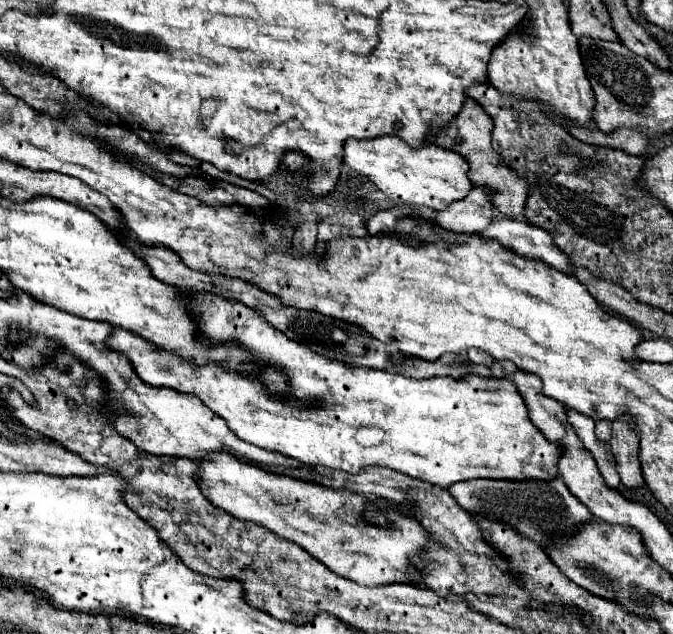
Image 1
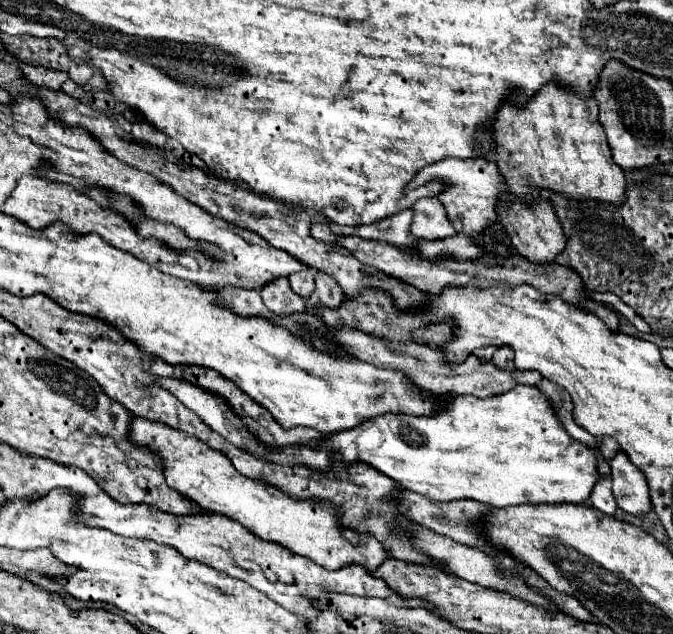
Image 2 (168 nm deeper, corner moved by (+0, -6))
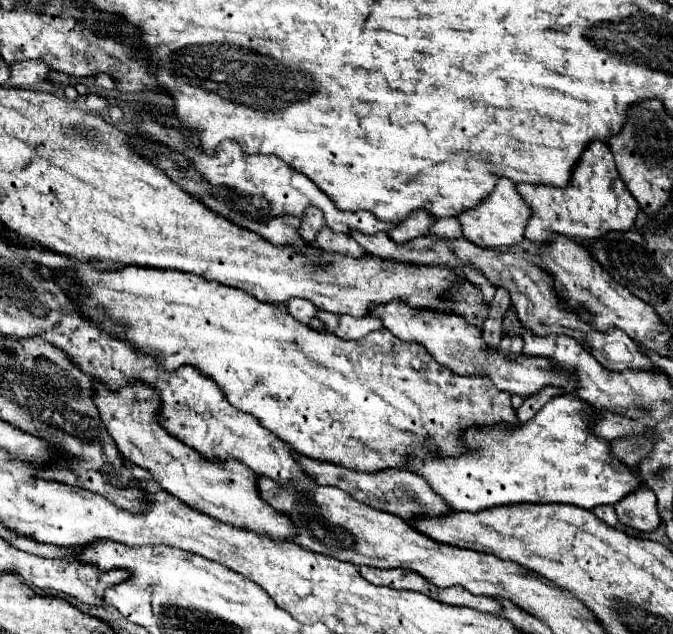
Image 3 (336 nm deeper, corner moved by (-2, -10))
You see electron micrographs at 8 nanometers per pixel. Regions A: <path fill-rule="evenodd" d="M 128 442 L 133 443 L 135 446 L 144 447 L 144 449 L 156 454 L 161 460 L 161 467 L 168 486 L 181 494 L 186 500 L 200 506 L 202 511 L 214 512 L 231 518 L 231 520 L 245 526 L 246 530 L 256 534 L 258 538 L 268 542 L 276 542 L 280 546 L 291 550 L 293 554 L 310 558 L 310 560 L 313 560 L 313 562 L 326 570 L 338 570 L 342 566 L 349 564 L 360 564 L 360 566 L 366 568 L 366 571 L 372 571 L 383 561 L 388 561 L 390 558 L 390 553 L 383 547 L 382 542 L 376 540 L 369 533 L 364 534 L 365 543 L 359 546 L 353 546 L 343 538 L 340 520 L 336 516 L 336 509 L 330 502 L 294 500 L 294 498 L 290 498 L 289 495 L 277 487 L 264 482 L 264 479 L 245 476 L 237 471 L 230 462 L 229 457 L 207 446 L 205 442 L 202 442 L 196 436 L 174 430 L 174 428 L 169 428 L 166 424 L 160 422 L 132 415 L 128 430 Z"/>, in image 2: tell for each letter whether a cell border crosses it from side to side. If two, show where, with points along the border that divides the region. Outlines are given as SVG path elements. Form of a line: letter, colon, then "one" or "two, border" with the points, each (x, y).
A: one

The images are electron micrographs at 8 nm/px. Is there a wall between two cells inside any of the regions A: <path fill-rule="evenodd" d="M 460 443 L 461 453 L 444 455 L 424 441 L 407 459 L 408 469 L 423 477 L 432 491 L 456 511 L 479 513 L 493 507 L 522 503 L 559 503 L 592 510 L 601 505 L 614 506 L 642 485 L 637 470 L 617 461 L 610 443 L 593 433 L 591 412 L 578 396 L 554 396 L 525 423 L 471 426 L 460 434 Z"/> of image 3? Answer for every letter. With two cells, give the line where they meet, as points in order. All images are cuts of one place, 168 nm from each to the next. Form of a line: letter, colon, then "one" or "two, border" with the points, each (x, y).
A: one

